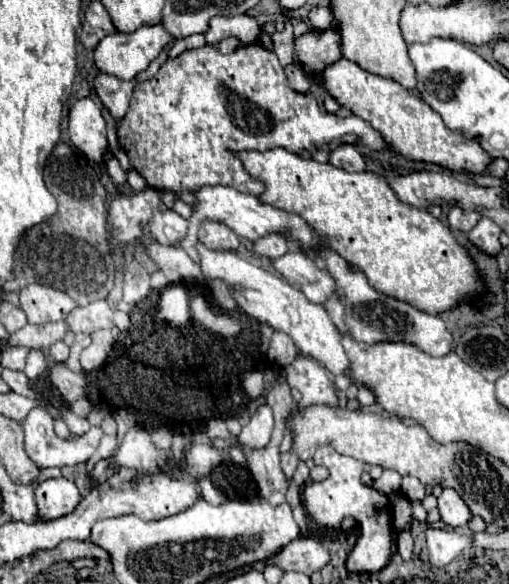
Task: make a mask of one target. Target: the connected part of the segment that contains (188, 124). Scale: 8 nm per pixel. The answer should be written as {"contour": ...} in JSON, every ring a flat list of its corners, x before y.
{"contour":[[208,44,196,50,186,50,176,58,168,58,154,78,134,86,128,112,116,122,116,134,120,148,130,158,130,166,140,176,144,176,148,186,160,192,170,190,176,194,182,190,196,192,202,186,230,186,240,192,260,196,264,192,264,184,244,170,240,158,236,156,240,150,266,152,272,148,284,148,294,154,304,150,330,152,340,144,356,142,362,142,374,150,386,148,382,136,362,118,338,118,336,114,324,114,310,92,294,92,288,86,284,68,280,66,276,54,264,50,258,44,242,46,228,56,222,54,216,44]]}

